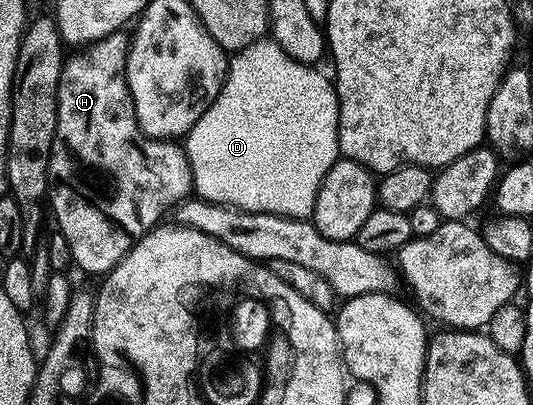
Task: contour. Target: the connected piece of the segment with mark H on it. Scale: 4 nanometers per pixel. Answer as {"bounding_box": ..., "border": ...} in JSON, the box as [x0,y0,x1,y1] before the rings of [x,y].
{"bounding_box":[47,30,193,238],"border":[[[118,30],[104,36],[102,40],[94,40],[78,56],[73,56],[64,61],[61,70],[61,81],[57,87],[57,129],[53,139],[53,149],[49,155],[49,187],[47,189],[47,204],[52,208],[97,208],[105,221],[113,223],[114,229],[126,232],[132,238],[140,238],[150,231],[158,223],[157,220],[165,211],[176,209],[182,200],[186,199],[193,192],[193,175],[189,159],[185,153],[184,147],[180,143],[170,142],[168,140],[155,140],[152,136],[147,136],[145,131],[139,126],[133,99],[129,93],[129,83],[125,80],[125,64],[129,61],[129,46],[131,43],[128,35],[124,36],[124,31]]]}

